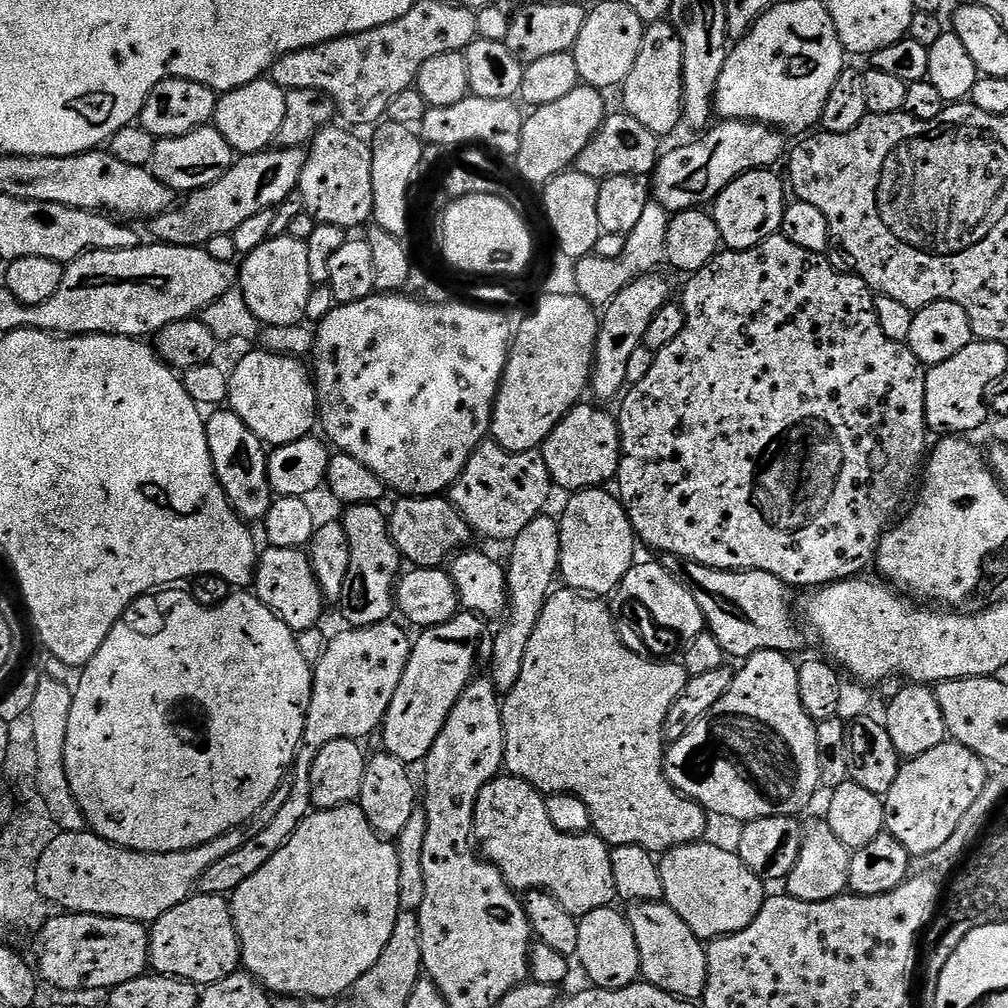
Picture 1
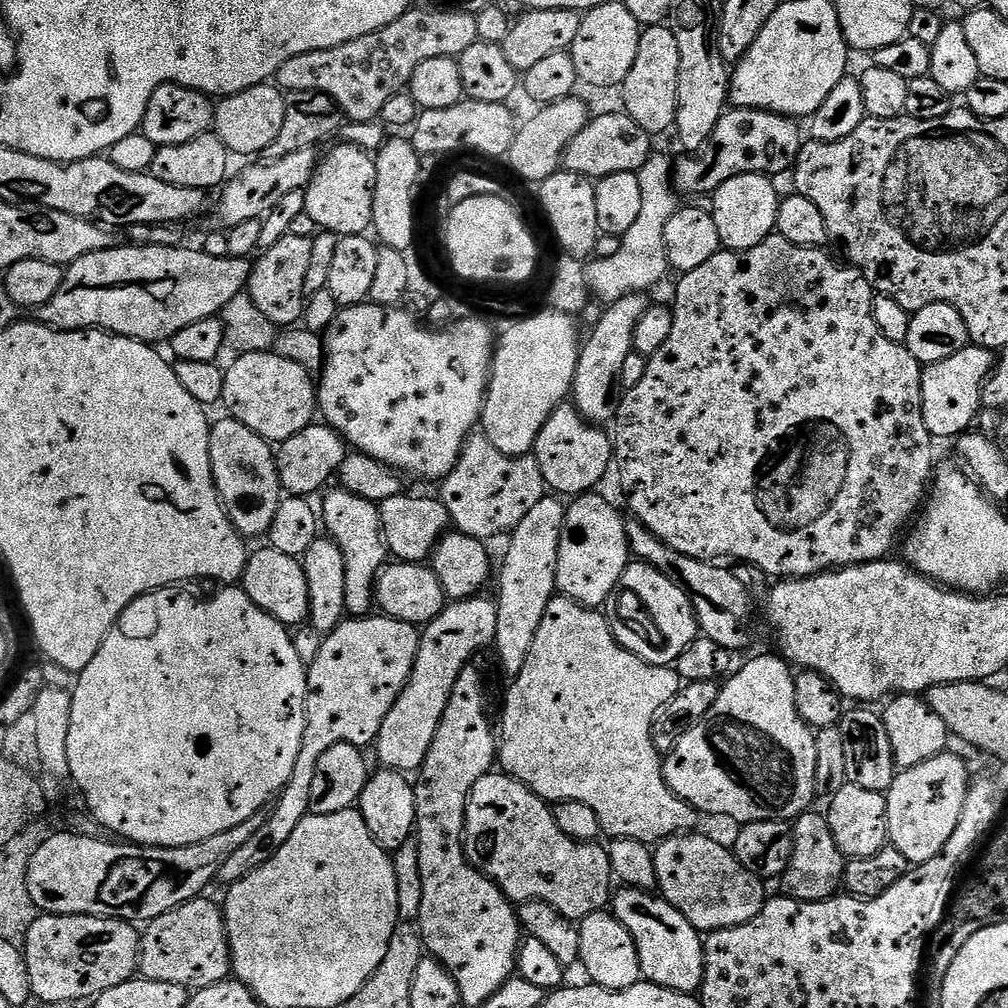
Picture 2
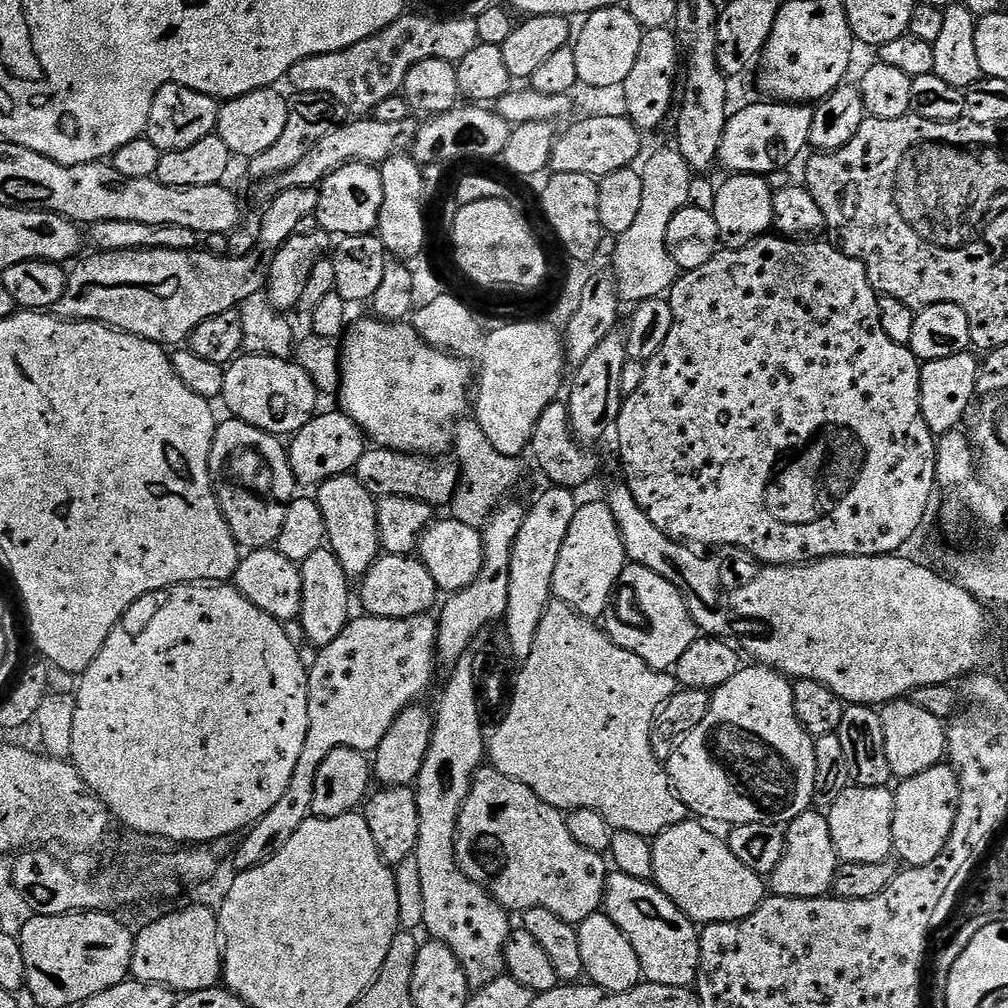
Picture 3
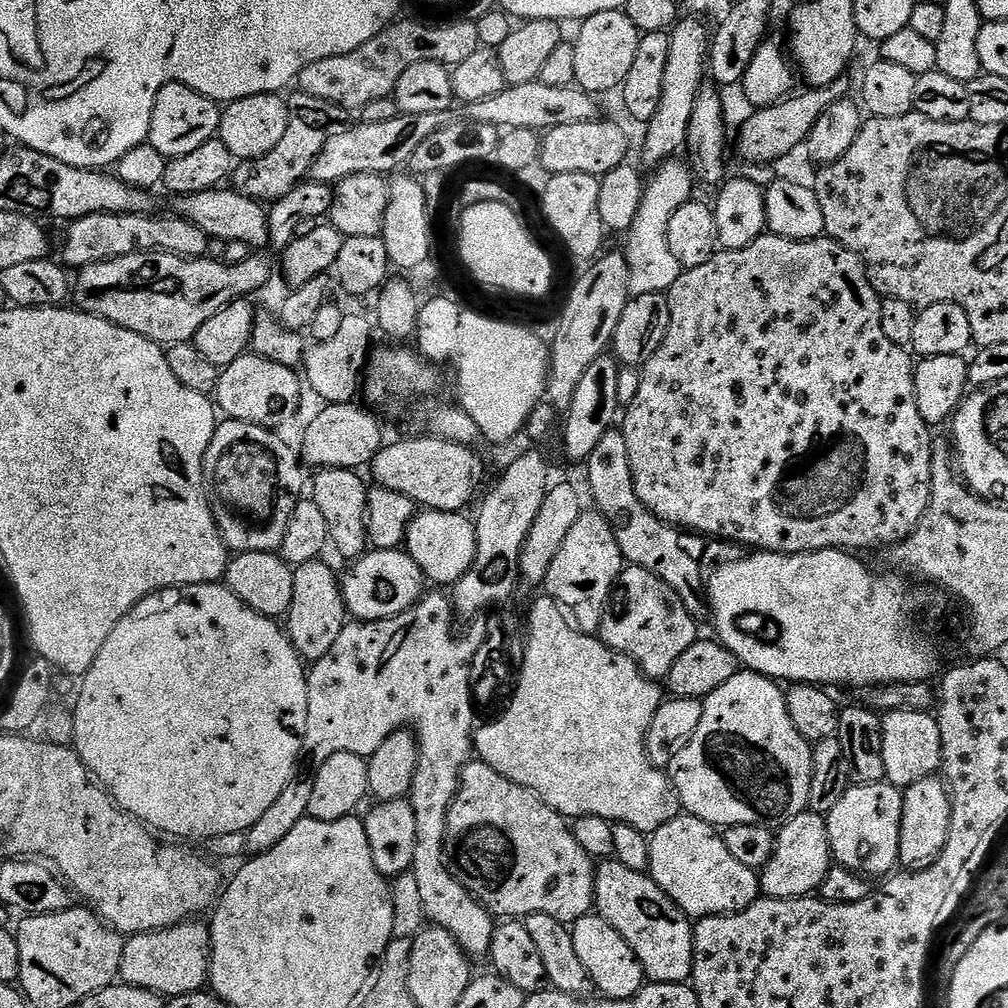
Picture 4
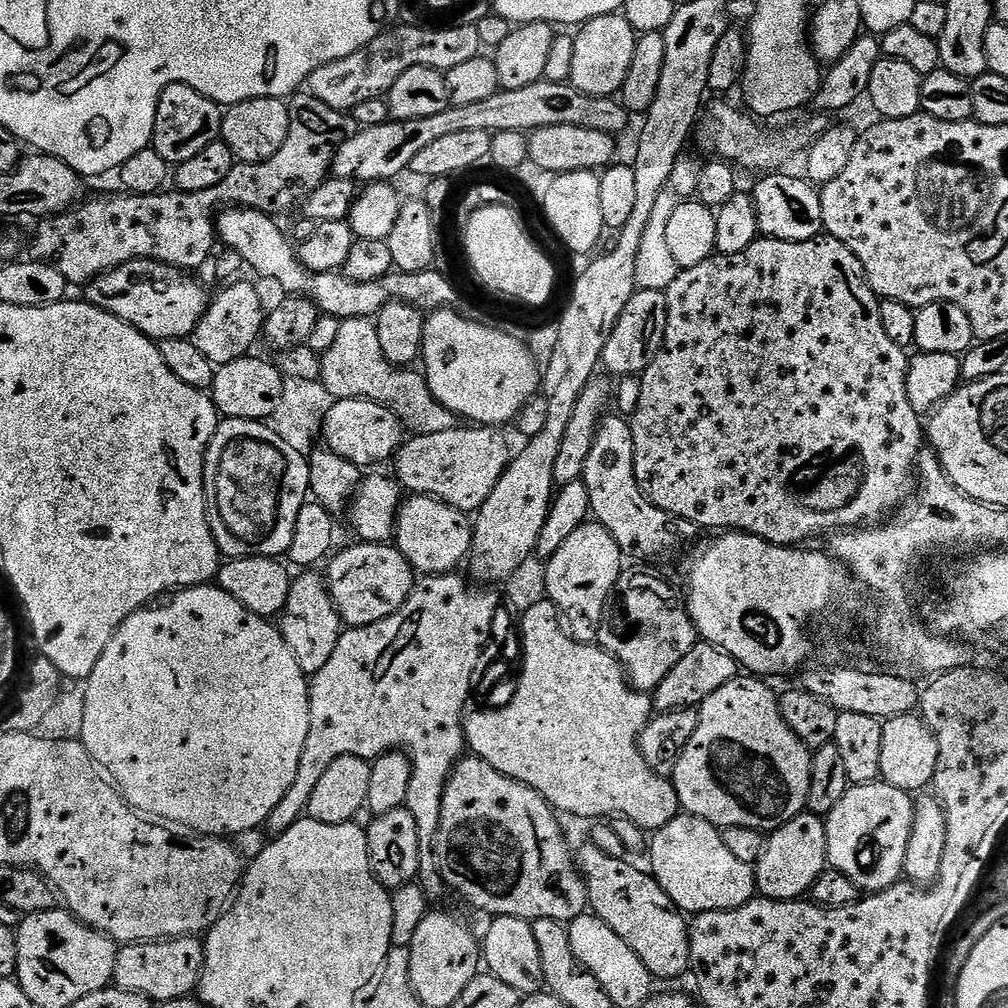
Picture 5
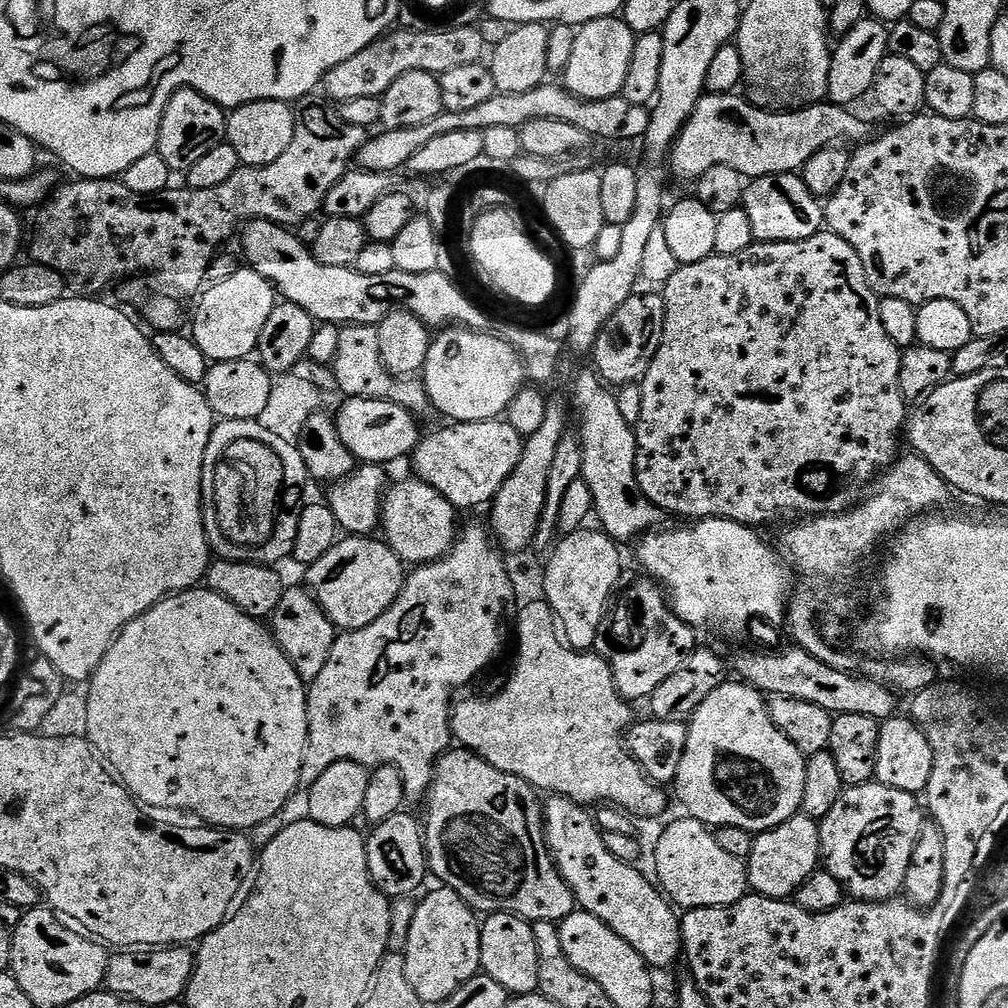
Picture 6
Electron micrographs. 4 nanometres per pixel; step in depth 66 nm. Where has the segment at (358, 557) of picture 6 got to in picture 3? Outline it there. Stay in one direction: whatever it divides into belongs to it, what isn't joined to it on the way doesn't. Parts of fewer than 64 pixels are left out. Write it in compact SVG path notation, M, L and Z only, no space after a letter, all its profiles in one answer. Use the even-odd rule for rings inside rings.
M381 555L358 584L359 603L360 600L364 603L363 611L369 616L395 620L422 616L431 613L437 607L436 596L438 597L438 589L434 578L430 578L430 570L426 570L419 558L412 556Z

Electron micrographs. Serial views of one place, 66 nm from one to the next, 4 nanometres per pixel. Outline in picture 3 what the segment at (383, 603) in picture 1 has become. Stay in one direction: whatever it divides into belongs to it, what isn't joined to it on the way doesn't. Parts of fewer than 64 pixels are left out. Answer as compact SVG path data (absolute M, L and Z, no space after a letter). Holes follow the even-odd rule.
M352 474L330 478L318 485L315 492L316 505L318 510L322 510L322 522L326 522L327 547L331 548L333 554L338 558L338 562L342 562L342 570L346 570L349 581L363 580L365 574L370 570L370 566L382 555L378 534L377 497L372 496L370 490L366 490L366 486L362 486L362 482L358 482L355 475Z

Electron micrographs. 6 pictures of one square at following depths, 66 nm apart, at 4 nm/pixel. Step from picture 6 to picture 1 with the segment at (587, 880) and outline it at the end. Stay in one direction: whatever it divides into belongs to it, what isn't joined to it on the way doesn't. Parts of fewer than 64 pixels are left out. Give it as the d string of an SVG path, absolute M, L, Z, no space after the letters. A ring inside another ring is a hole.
M663 902L629 903L626 915L630 930L634 930L634 942L638 942L640 975L643 983L653 984L679 1000L699 1001L706 990L708 977L708 953L705 941L700 940L669 904Z

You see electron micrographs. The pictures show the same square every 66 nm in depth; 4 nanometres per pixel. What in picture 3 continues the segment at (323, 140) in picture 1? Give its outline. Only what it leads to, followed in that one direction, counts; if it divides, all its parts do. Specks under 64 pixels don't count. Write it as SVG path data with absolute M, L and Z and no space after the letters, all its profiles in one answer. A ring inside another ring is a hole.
M347 164L331 172L318 185L320 197L315 214L323 231L333 237L373 234L382 208L382 174L375 164Z

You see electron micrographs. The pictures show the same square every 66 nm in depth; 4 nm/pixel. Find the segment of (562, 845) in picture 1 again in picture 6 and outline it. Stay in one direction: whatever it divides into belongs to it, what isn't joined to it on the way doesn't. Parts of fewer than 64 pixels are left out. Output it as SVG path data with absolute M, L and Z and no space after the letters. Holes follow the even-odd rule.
M449 750L441 756L436 763L436 773L432 779L432 785L428 787L426 805L428 804L428 817L423 817L422 827L424 830L424 846L428 854L428 867L433 877L437 876L439 883L445 888L452 888L460 897L467 902L477 913L487 914L489 912L509 912L522 919L535 922L537 920L550 920L559 922L571 912L577 911L578 905L576 896L572 893L572 887L562 878L562 874L556 869L556 861L552 859L552 854L548 850L548 842L544 839L544 810L541 797L537 789L526 781L520 780L516 776L506 774L494 766L486 763L482 757L475 752L467 750Z

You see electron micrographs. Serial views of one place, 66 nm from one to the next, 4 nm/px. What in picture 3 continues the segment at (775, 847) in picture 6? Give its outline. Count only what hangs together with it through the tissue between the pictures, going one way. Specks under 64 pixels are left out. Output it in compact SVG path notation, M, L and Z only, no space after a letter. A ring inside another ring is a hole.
M820 810L798 814L798 818L794 818L786 826L784 837L786 850L782 854L782 862L778 862L770 877L771 895L799 900L827 897L832 892L836 871L842 863L834 846L834 838L830 838L830 822L827 815Z

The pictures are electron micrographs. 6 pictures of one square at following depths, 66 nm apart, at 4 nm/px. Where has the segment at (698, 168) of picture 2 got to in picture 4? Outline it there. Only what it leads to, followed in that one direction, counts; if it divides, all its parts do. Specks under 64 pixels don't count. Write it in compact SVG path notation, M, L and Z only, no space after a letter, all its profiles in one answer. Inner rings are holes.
M841 78L827 84L824 88L809 87L808 92L793 95L791 98L772 104L769 108L755 109L752 117L740 128L740 137L736 140L736 148L740 156L748 164L772 164L783 156L788 156L796 147L803 145L808 139L810 130L814 130L814 122L834 102L845 99L849 95L847 79Z

